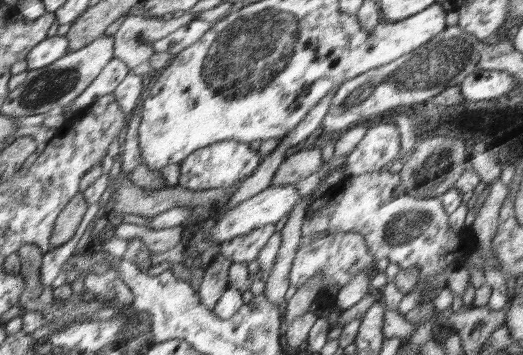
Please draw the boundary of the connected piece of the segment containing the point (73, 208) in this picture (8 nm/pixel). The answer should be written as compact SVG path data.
M80 191L66 204L56 218L52 234L50 234L48 243L50 251L73 238L88 206Z

